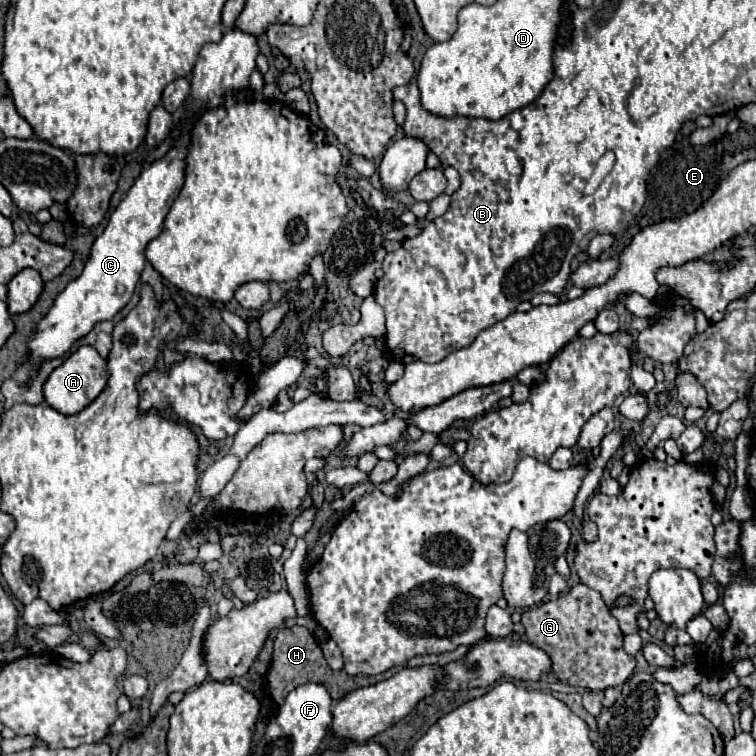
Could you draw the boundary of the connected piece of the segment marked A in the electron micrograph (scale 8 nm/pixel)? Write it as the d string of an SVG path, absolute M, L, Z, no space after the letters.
M80 346L74 350L58 368L54 368L44 382L44 400L62 414L76 414L84 410L106 386L108 368L106 360L96 352L94 346Z

